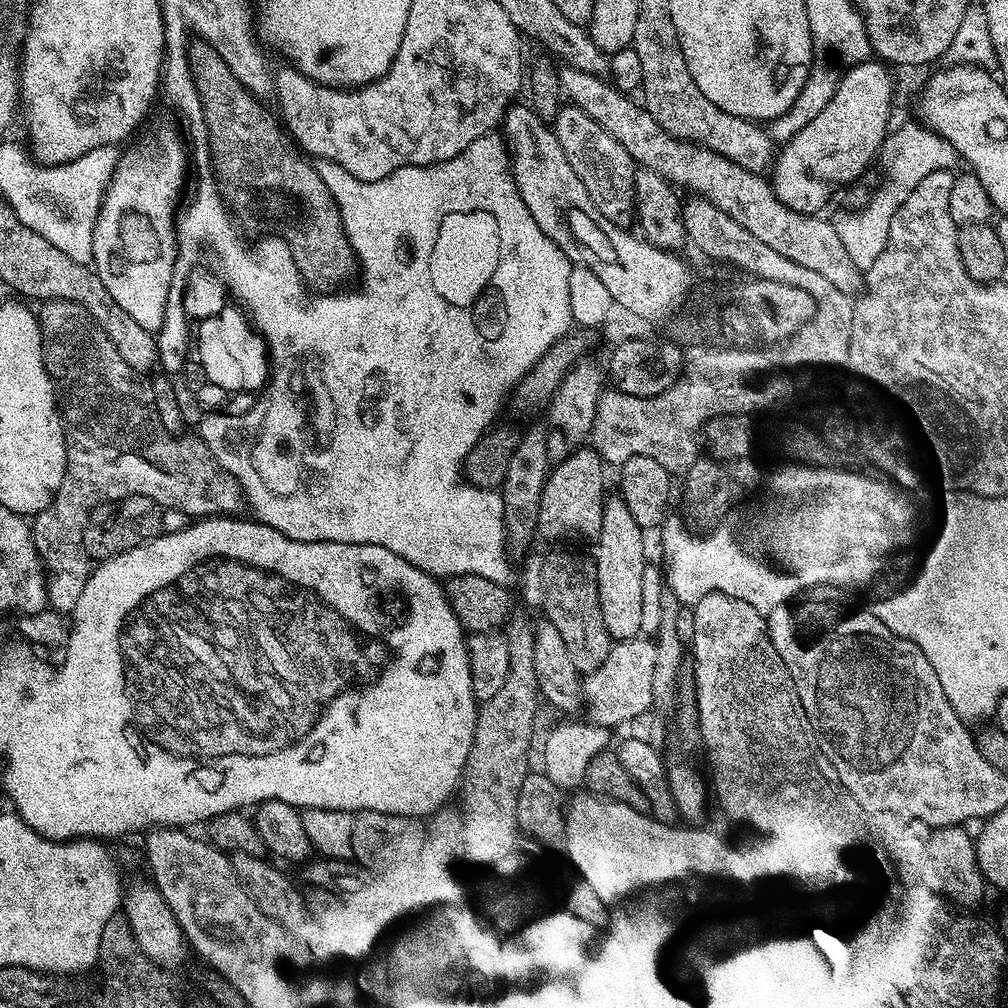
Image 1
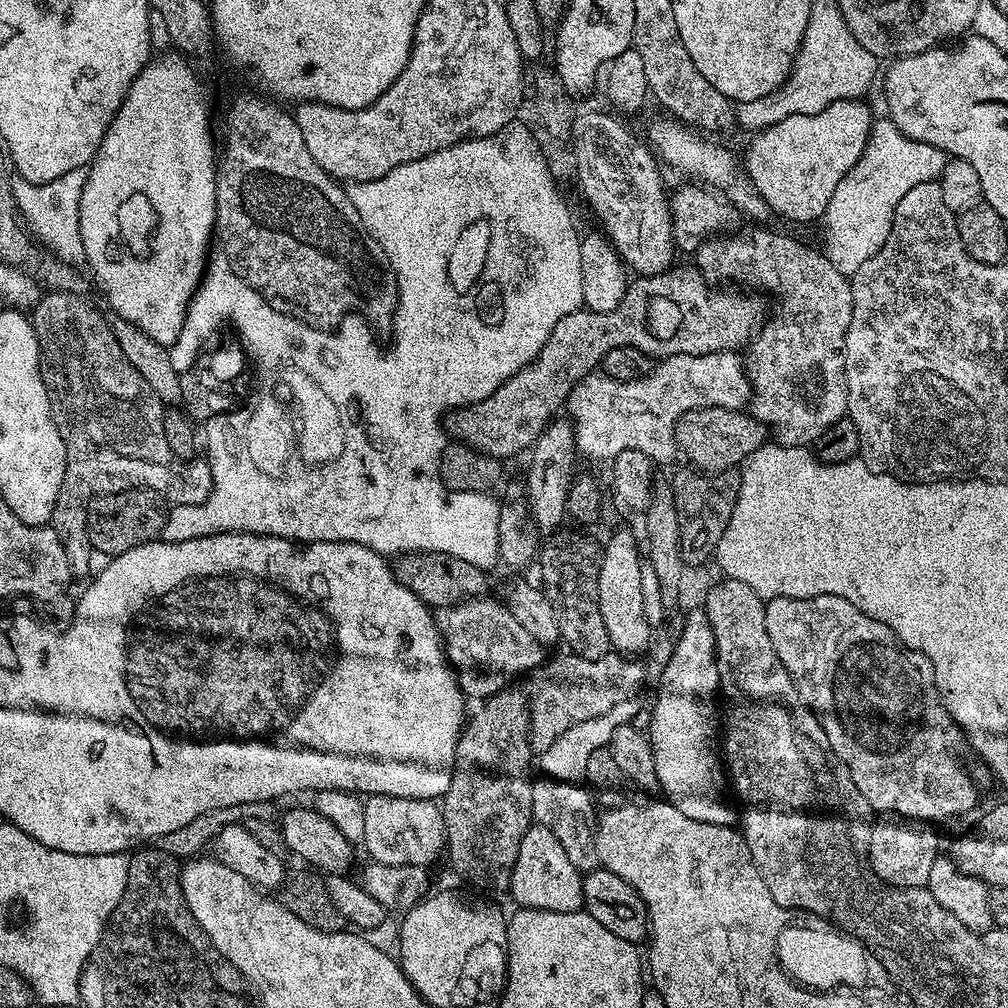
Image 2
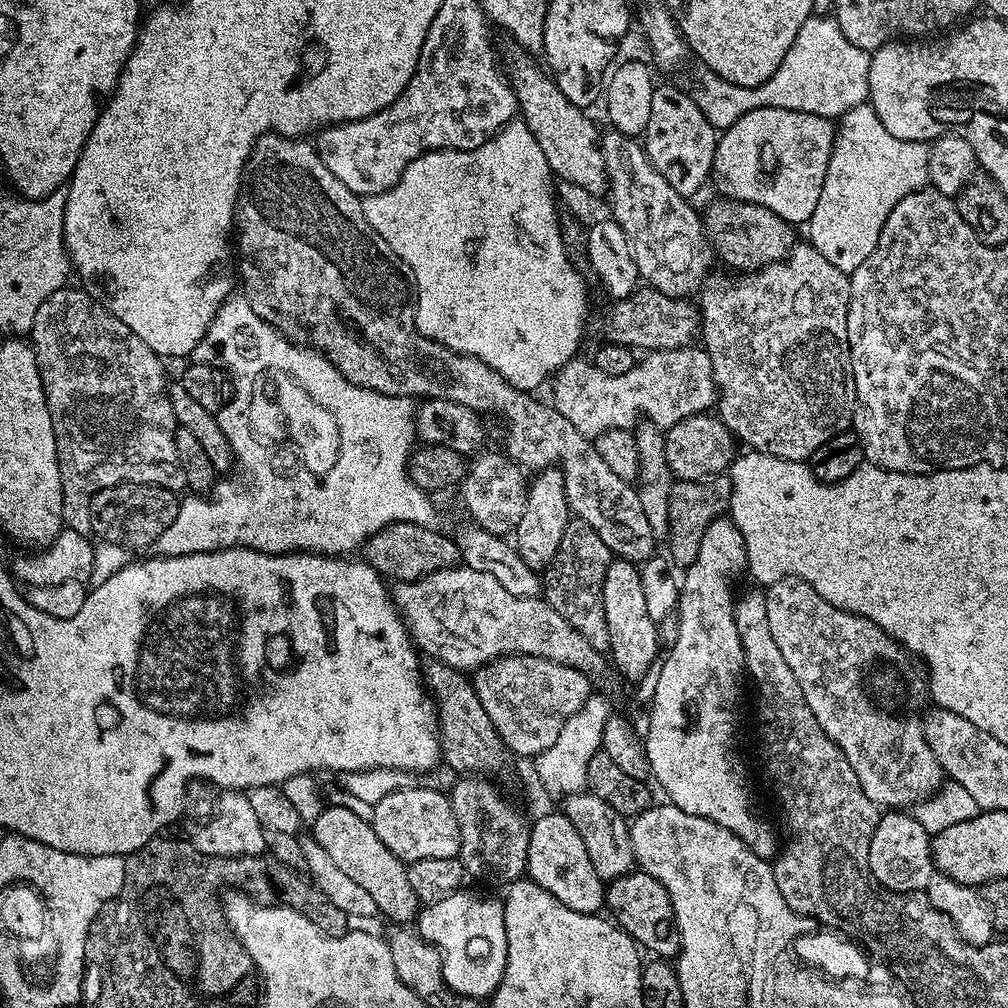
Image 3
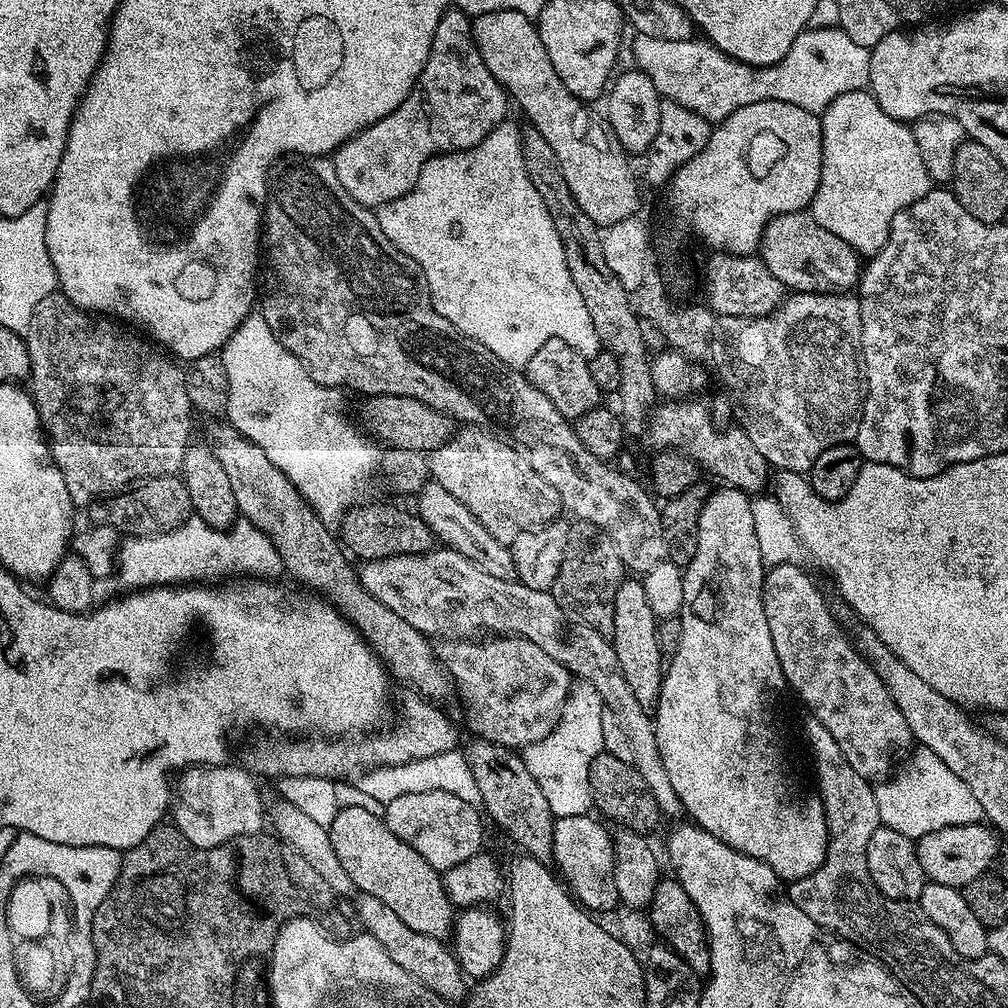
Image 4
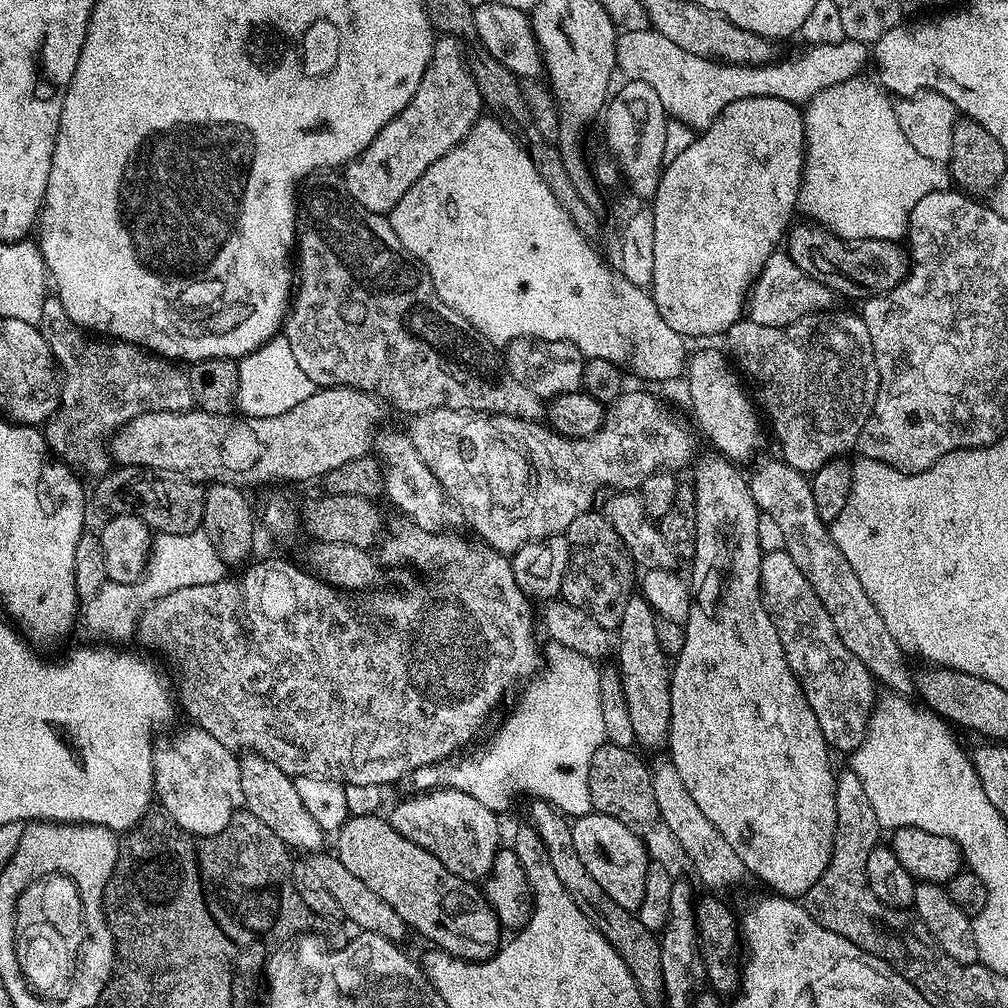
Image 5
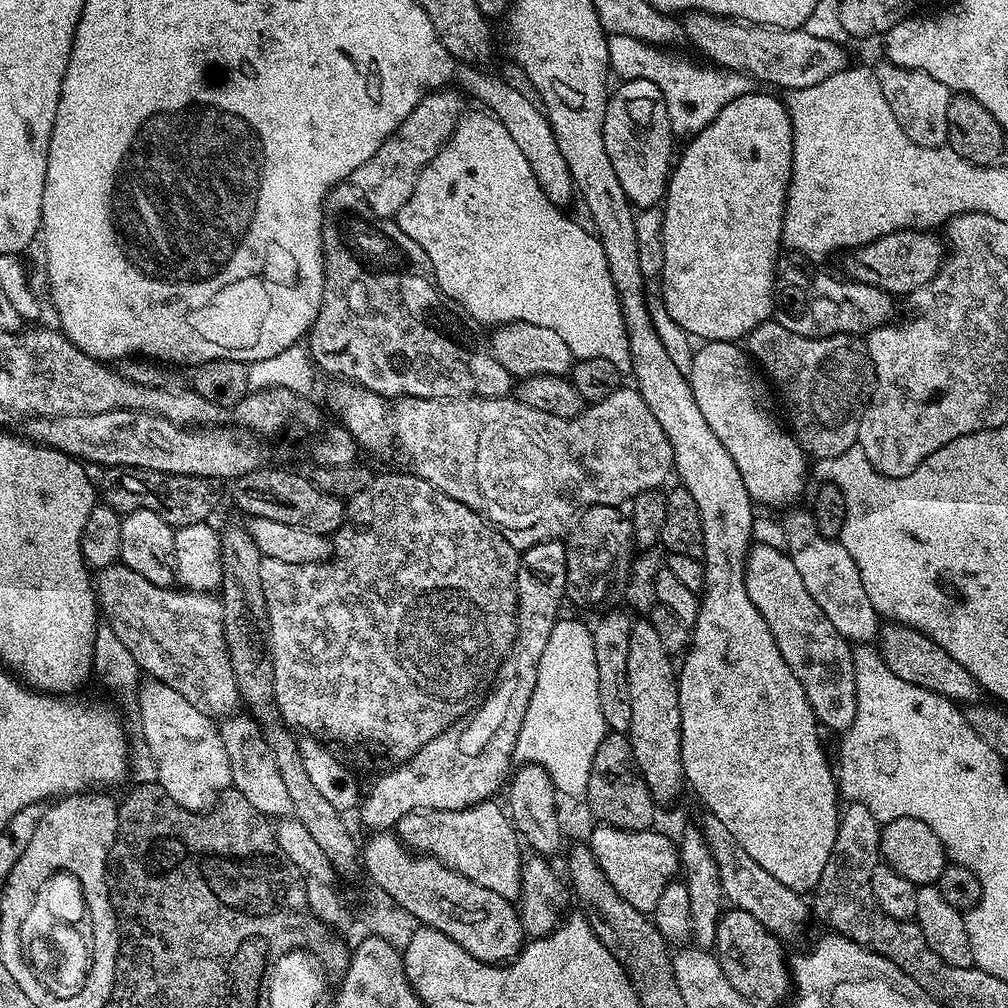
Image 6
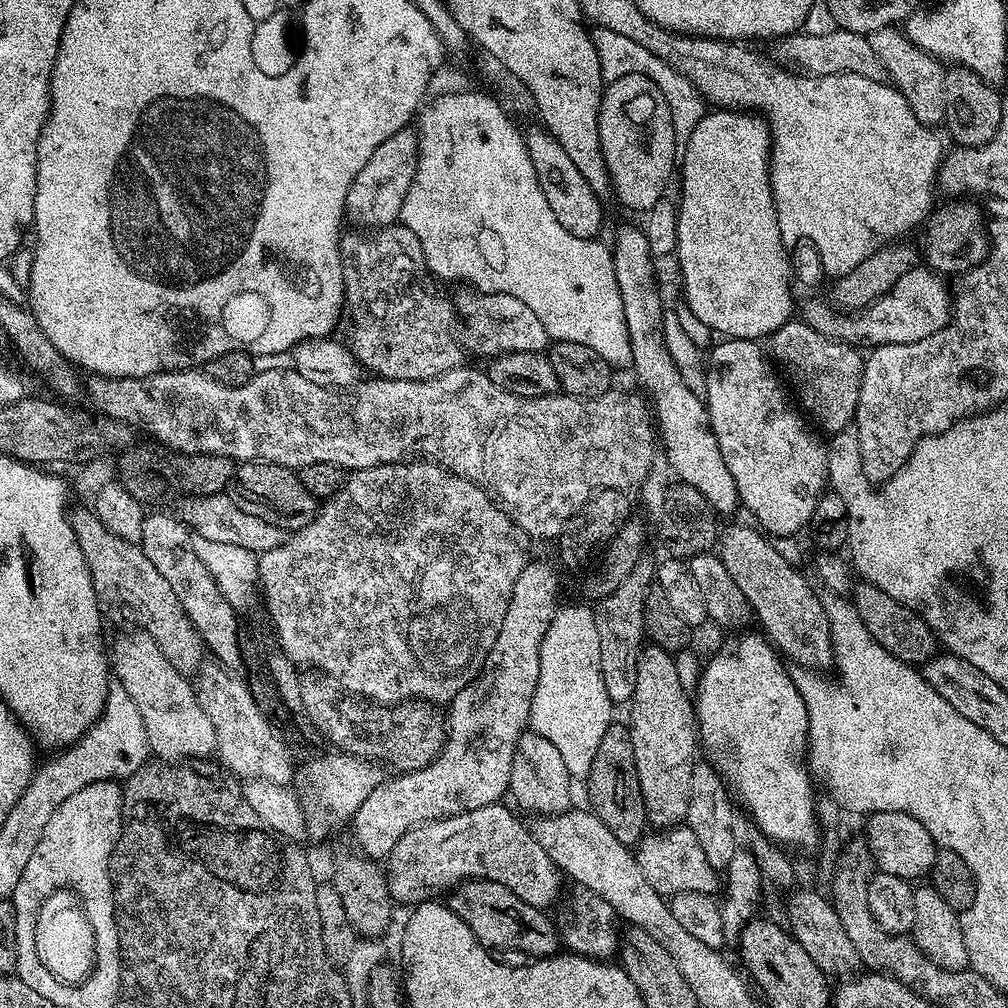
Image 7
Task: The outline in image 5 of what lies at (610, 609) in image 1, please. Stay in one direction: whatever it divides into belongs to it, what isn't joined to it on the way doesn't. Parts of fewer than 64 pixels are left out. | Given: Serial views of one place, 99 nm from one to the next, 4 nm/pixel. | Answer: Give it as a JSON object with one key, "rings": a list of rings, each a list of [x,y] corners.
{"rings":[[[633,594],[623,601],[618,613],[620,618],[620,664],[618,671],[626,707],[630,710],[630,722],[634,725],[636,744],[644,748],[663,749],[670,734],[670,686],[672,674],[669,657],[658,646],[656,611],[643,596]]]}

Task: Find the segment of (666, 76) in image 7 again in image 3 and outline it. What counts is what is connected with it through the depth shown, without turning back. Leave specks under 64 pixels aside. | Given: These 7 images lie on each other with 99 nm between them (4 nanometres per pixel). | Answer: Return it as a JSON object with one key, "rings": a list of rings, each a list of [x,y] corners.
{"rings":[[[811,15],[806,22],[802,22],[802,30],[798,30],[794,46],[786,50],[782,66],[778,66],[776,73],[766,82],[747,88],[726,82],[726,78],[704,70],[701,71],[700,89],[694,92],[694,97],[702,114],[717,130],[734,126],[734,122],[738,122],[742,114],[750,114],[750,110],[763,108],[785,108],[839,118],[854,110],[854,106],[867,101],[871,61],[869,53],[854,46],[854,42],[842,34],[838,22],[831,15]]]}

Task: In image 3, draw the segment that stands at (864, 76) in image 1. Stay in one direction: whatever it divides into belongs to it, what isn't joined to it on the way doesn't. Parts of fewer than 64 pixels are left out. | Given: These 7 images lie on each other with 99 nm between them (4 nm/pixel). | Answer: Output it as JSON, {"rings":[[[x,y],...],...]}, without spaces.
{"rings":[[[785,108],[750,110],[750,114],[742,114],[734,126],[719,133],[711,179],[716,180],[716,188],[720,191],[717,193],[721,197],[766,206],[766,210],[774,210],[774,214],[785,218],[807,218],[818,207],[818,197],[822,195],[822,182],[826,182],[826,170],[830,166],[835,141],[836,124],[827,116]]]}

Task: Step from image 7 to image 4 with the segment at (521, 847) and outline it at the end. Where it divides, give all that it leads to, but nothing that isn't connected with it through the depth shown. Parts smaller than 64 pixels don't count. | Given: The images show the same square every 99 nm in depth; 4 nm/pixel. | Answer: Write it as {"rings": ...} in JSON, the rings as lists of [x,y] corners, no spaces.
{"rings":[[[426,790],[426,794],[402,794],[402,798],[394,798],[394,802],[383,805],[382,819],[384,825],[394,830],[394,834],[398,834],[402,842],[414,846],[414,850],[418,850],[418,854],[422,854],[422,858],[426,858],[426,862],[430,862],[430,866],[434,866],[441,874],[466,862],[466,858],[474,858],[485,847],[485,821],[482,819],[481,809],[470,802],[462,802],[462,798],[454,798],[454,794],[446,794],[442,790]]]}

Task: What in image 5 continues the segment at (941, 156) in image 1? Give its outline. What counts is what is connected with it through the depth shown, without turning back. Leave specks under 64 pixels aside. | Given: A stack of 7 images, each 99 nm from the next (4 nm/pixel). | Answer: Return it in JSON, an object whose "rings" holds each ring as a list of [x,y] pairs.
{"rings":[[[863,75],[850,78],[846,82],[838,82],[838,86],[830,86],[814,98],[803,105],[804,114],[804,177],[800,183],[800,203],[798,205],[801,213],[805,212],[809,221],[815,222],[822,228],[827,228],[829,232],[840,236],[843,240],[891,240],[899,241],[908,230],[908,216],[922,198],[931,192],[942,192],[949,187],[950,176],[946,171],[945,165],[930,162],[930,158],[922,158],[910,142],[906,142],[906,134],[902,134],[902,126],[898,126],[898,118],[893,101],[889,93],[880,87],[875,79],[864,80]]]}

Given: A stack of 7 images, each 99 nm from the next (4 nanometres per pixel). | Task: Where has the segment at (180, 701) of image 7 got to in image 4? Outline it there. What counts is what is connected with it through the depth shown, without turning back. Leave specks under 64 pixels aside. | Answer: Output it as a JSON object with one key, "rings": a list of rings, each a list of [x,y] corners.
{"rings":[[[232,762],[183,769],[174,780],[171,823],[195,848],[217,848],[240,836],[263,833],[264,800],[252,779],[247,767],[235,768]]]}

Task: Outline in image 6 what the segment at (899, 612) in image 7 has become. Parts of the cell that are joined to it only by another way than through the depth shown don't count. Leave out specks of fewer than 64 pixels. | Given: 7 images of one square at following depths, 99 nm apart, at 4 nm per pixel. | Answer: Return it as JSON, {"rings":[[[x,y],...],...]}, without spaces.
{"rings":[[[888,622],[880,629],[878,637],[878,651],[884,664],[898,678],[906,678],[906,682],[914,682],[914,686],[922,686],[927,692],[955,702],[960,706],[971,706],[981,699],[982,689],[979,682],[966,670],[966,666],[954,662],[938,642],[931,640],[916,628],[908,628],[905,624]]]}

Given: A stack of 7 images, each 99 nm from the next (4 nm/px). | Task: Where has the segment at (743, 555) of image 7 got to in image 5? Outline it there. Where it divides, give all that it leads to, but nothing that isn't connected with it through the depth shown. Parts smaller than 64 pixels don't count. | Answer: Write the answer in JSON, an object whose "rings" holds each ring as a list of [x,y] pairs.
{"rings":[[[786,551],[764,552],[760,557],[760,596],[766,606],[766,614],[770,614],[770,622],[774,622],[774,630],[778,630],[778,638],[782,638],[782,650],[786,650],[786,662],[790,662],[790,670],[796,681],[806,694],[806,702],[810,702],[810,710],[814,710],[814,718],[818,718],[818,726],[822,726],[822,734],[826,738],[829,749],[845,754],[856,751],[868,733],[868,723],[878,703],[878,685],[872,676],[842,646],[842,638],[838,638],[838,630],[834,630],[834,622],[830,622],[830,614],[826,614],[826,606],[818,602],[818,594],[814,594],[814,586],[806,582],[802,570],[794,566],[794,558]]]}

